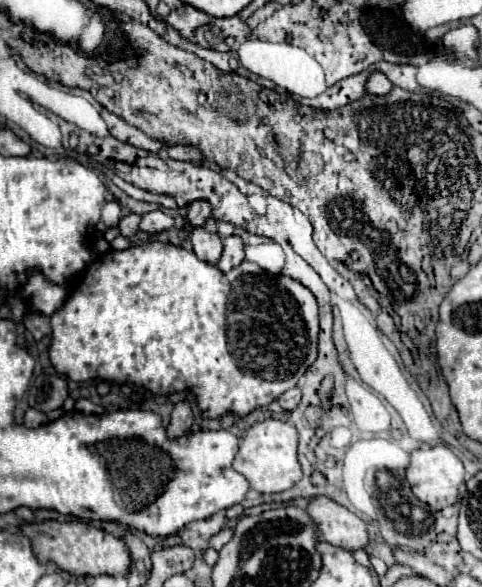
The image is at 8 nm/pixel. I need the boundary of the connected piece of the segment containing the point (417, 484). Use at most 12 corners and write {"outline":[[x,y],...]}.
{"outline":[[446,446],[410,454],[406,480],[432,510],[458,500],[460,458]]}

